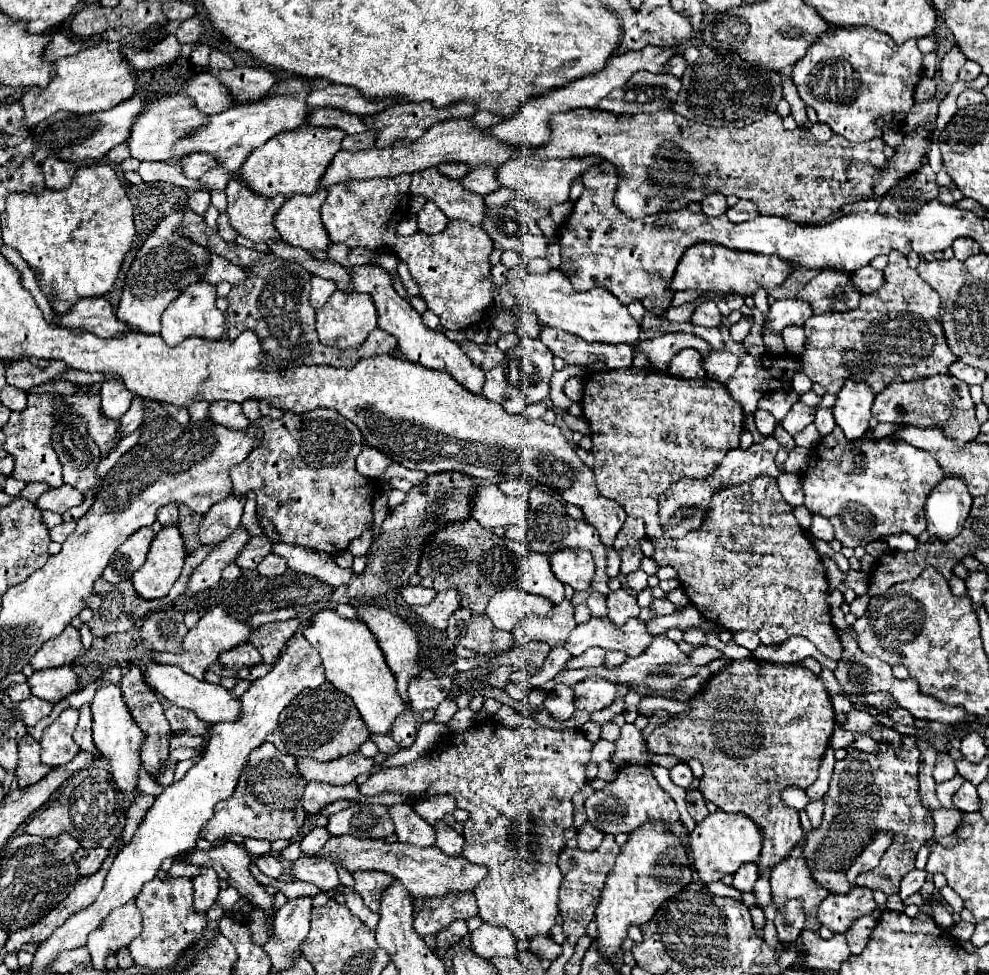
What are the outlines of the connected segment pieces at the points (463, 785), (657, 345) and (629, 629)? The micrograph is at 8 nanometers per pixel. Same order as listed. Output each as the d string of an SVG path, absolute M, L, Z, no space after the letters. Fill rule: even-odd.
M485 720L475 724L463 734L451 734L445 738L443 746L433 750L429 756L399 766L387 768L377 774L371 774L367 782L359 786L363 796L375 796L381 792L401 792L415 798L451 794L457 800L459 808L469 810L469 820L465 822L465 848L463 858L471 864L481 864L489 868L489 874L483 882L477 884L475 896L479 906L479 916L487 922L505 926L517 940L531 940L535 936L549 936L557 920L557 898L563 874L557 866L557 858L565 848L563 832L573 824L573 794L585 784L583 764L591 758L593 744L585 738L581 730L551 730L551 728L507 728L497 720ZM535 850L539 854L539 866L533 874L523 876L515 866L515 860Z
M671 332L671 334L657 336L657 338L649 340L649 342L641 342L637 346L637 354L647 356L651 360L651 368L653 370L663 372L663 370L667 370L669 360L677 352L681 352L685 348L695 348L701 354L707 354L711 350L711 346L705 340L701 340L701 338L693 336L693 334L687 334L687 332Z
M593 616L589 622L577 624L577 628L563 642L563 648L571 656L579 656L591 646L619 650L625 652L627 656L639 656L651 644L651 638L653 636L649 636L647 626L637 618L631 618L625 626L617 628L607 616L603 618Z

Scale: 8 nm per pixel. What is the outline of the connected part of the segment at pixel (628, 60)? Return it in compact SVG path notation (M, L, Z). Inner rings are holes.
M645 46L643 50L635 50L635 52L625 52L625 54L613 54L605 68L599 70L597 74L589 74L585 78L573 80L561 88L555 88L547 94L541 94L537 98L531 98L513 118L509 118L507 122L501 122L499 126L489 128L487 132L503 142L509 144L517 144L517 146L541 146L545 142L549 142L549 118L557 112L567 112L567 110L577 110L577 108L593 108L599 100L603 100L613 88L625 86L625 82L631 78L631 74L639 72L639 70L647 70L651 74L665 74L665 66L667 62L675 56L673 48L661 48L661 46Z

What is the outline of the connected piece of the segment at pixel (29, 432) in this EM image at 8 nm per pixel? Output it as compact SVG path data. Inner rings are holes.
M29 394L27 408L23 412L11 412L9 422L3 426L5 432L5 452L13 456L15 470L13 478L23 482L47 482L49 486L57 488L63 484L61 480L61 464L51 446L51 434L55 426L55 406L51 394Z

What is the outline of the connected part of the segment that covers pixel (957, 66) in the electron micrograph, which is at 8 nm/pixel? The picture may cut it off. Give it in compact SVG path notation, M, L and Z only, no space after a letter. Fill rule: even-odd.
M957 46L951 48L941 60L941 80L947 82L947 84L955 84L957 82L957 74L963 68L965 62L967 62L967 58L963 56L963 52Z

